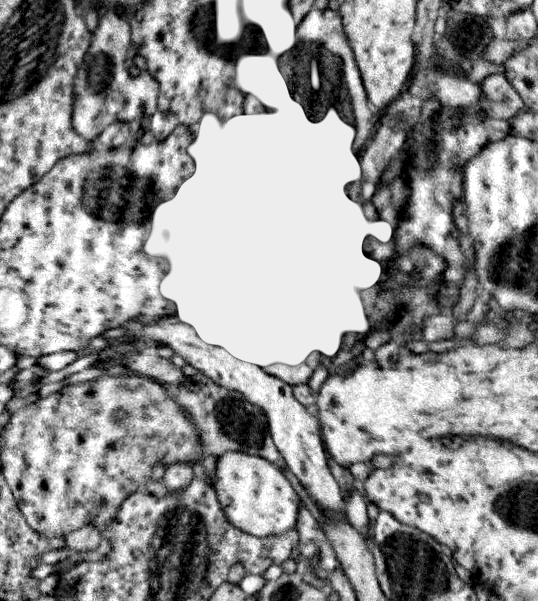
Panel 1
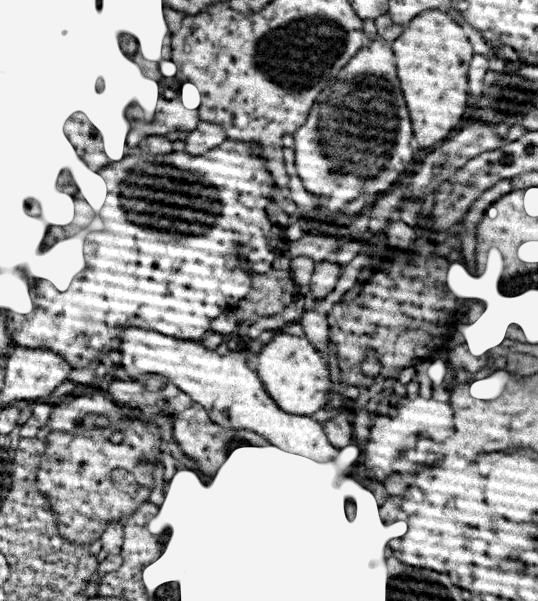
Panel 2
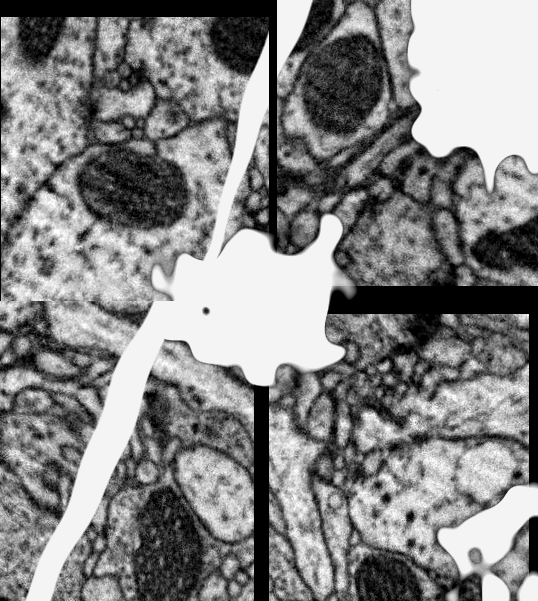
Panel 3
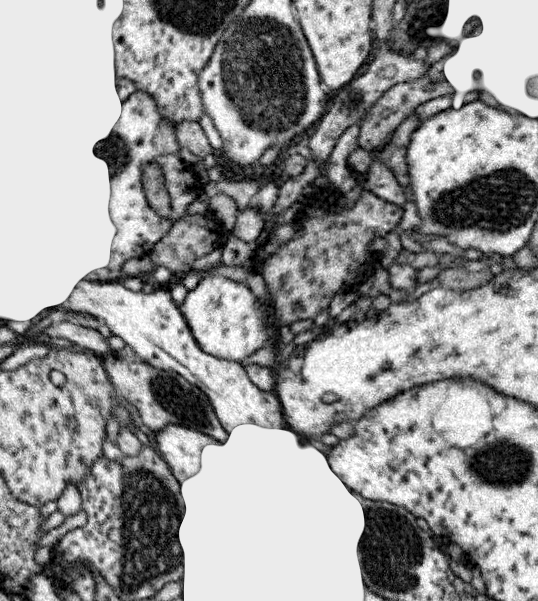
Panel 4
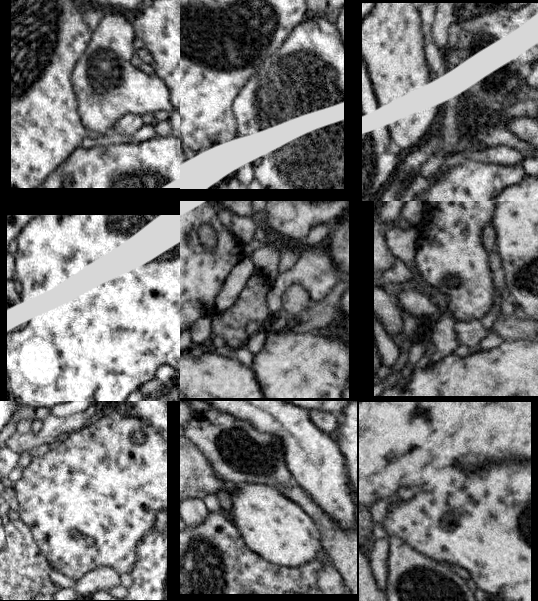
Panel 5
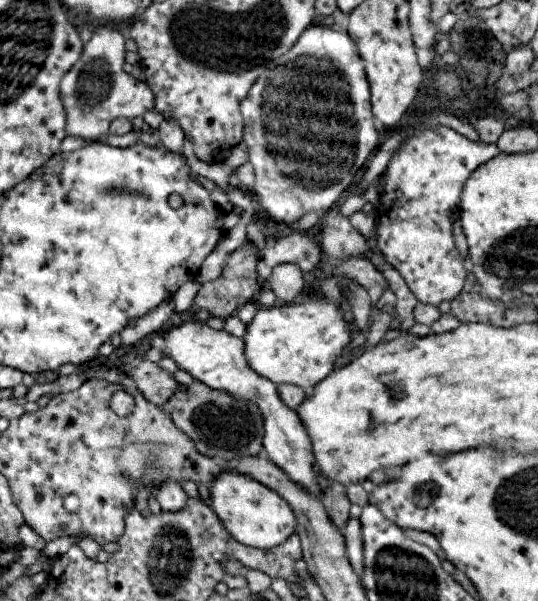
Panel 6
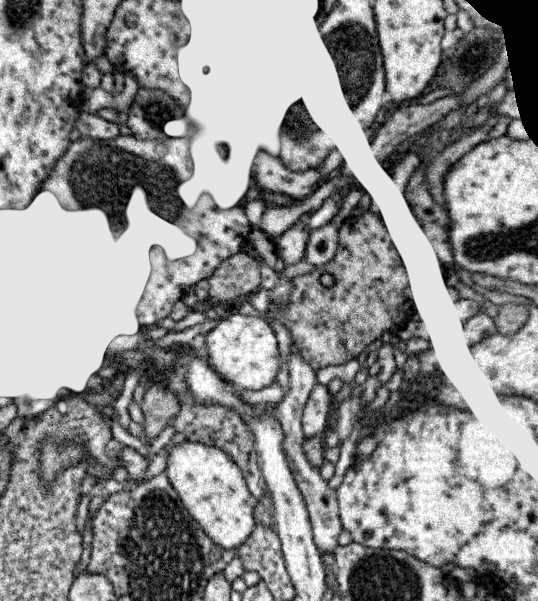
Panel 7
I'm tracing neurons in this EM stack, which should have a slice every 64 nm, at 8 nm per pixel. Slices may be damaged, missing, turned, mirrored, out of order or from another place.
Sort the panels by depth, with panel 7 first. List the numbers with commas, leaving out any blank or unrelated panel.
7, 3, 2, 4, 1, 5, 6

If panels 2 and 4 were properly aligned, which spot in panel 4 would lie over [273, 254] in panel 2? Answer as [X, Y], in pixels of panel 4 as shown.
[195, 196]

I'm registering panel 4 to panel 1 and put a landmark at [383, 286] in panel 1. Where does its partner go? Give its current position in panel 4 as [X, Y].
[346, 242]

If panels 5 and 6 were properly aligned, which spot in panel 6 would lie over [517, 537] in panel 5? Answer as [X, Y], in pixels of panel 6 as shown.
[491, 513]

